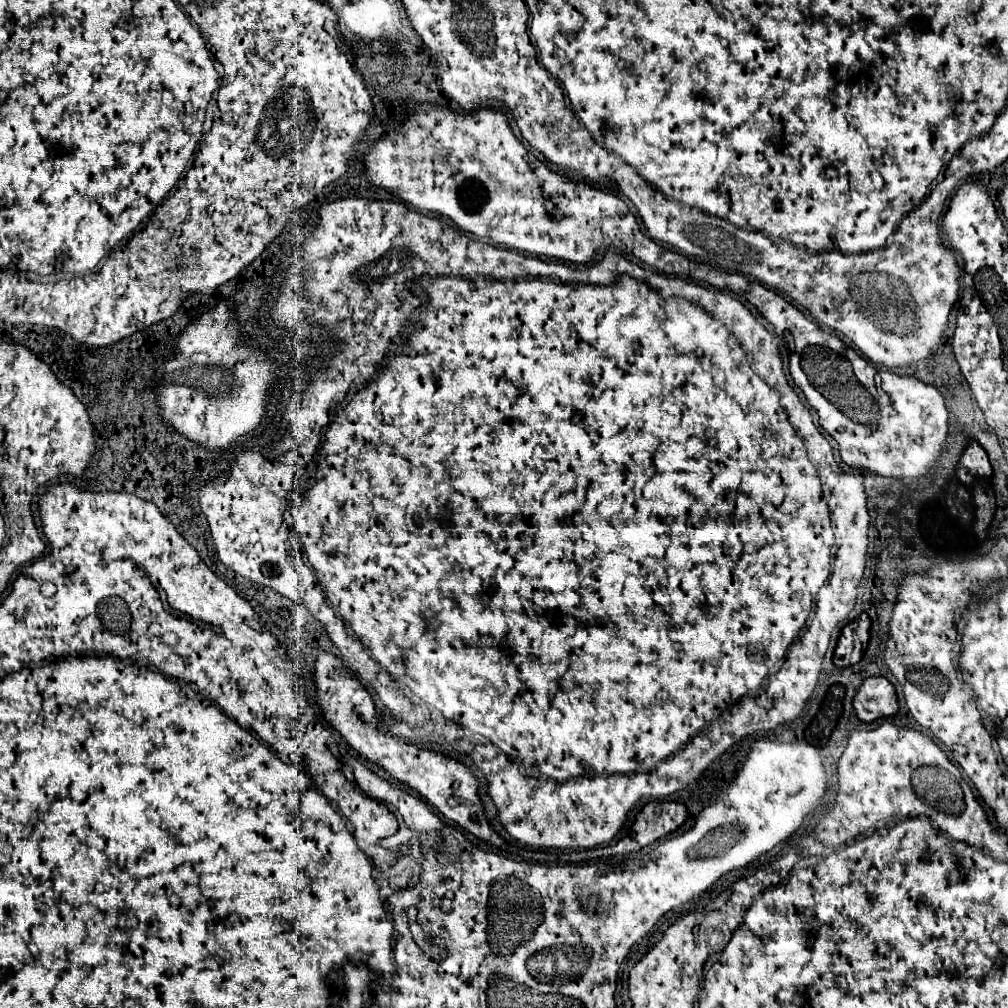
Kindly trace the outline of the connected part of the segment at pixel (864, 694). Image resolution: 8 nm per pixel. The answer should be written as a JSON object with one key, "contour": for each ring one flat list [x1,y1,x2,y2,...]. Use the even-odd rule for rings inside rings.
{"contour":[[870,677,862,683,854,697,854,709,860,721,872,723,880,717,898,713,898,697,894,685,886,677]]}

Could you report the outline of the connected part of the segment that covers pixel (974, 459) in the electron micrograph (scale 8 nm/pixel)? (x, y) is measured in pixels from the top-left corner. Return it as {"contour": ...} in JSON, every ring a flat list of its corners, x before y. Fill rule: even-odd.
{"contour":[[970,441,966,451,962,453,958,479,966,487,972,487,978,479,992,479,992,465,988,461,988,455,976,441]]}

